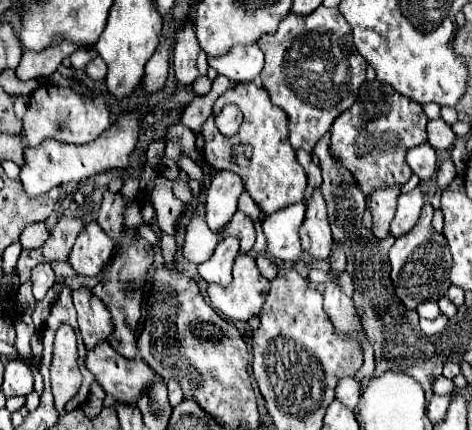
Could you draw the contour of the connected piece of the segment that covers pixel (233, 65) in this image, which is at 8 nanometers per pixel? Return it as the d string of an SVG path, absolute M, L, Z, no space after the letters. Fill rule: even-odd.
M259 45L233 47L221 57L211 57L209 65L219 73L229 77L235 83L249 83L259 77L263 69L263 53Z

